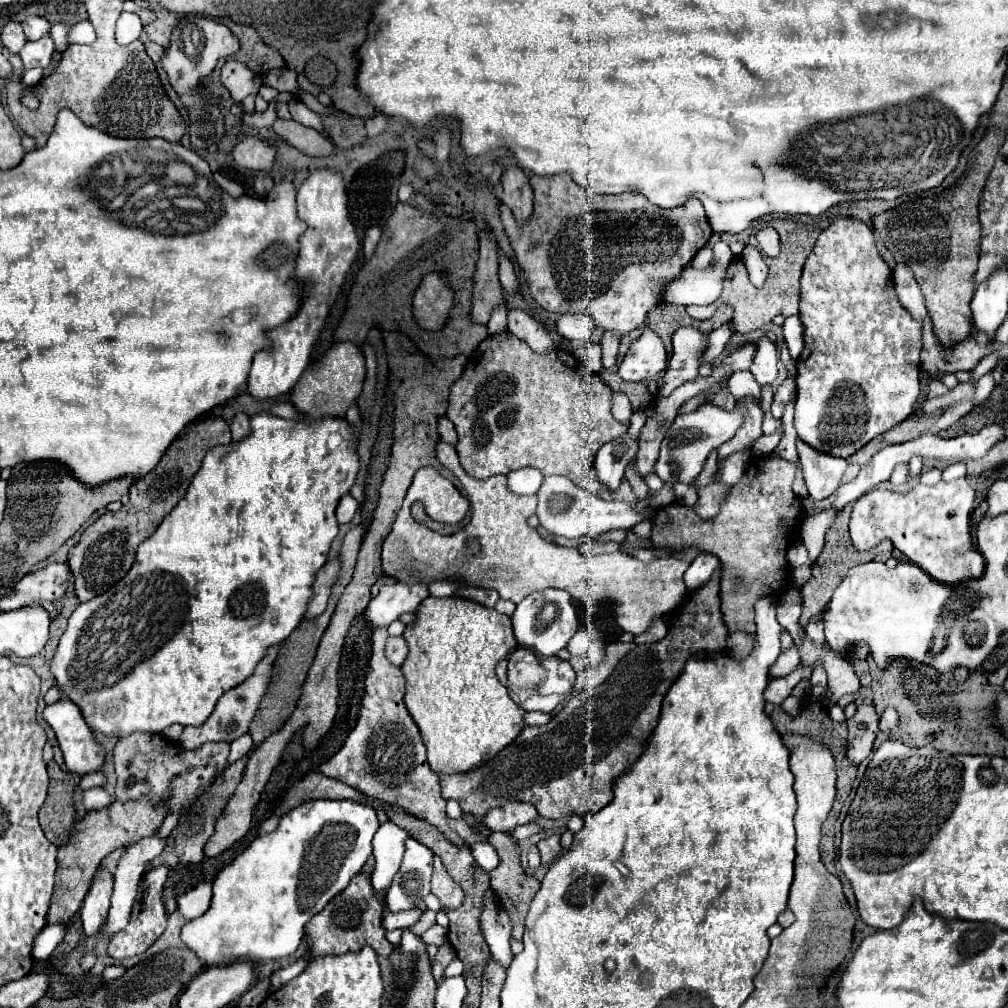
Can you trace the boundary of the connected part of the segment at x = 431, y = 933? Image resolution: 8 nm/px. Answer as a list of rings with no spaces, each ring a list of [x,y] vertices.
[[[435,924],[435,926],[431,926],[431,928],[423,934],[423,938],[425,938],[425,942],[429,942],[429,944],[441,946],[441,944],[447,942],[447,930],[441,928],[439,924]]]

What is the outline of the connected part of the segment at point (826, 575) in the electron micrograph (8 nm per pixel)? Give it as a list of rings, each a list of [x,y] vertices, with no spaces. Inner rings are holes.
[[[841,512],[835,520],[835,524],[831,526],[831,530],[827,532],[825,536],[825,546],[823,546],[823,552],[821,556],[817,558],[817,562],[813,564],[813,574],[811,574],[811,580],[801,588],[801,594],[803,594],[803,614],[799,618],[799,624],[805,626],[809,622],[811,616],[815,616],[817,612],[825,610],[825,606],[829,604],[831,596],[833,596],[833,590],[841,584],[841,580],[847,576],[849,568],[857,566],[857,564],[865,564],[869,560],[875,560],[877,552],[875,550],[869,550],[869,552],[859,552],[859,550],[853,550],[853,546],[849,544],[849,530],[847,530],[847,524],[849,524],[849,512]]]

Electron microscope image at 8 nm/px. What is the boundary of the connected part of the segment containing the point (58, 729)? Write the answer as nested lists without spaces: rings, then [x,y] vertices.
[[[63,700],[63,702],[51,704],[51,706],[47,706],[43,710],[43,716],[49,722],[49,726],[55,730],[55,736],[57,736],[57,742],[59,742],[59,746],[63,750],[65,764],[67,764],[69,772],[75,772],[75,774],[83,776],[83,774],[97,772],[105,764],[105,750],[97,742],[93,730],[87,726],[87,722],[81,716],[81,710],[79,710],[77,704],[73,704],[71,700]]]

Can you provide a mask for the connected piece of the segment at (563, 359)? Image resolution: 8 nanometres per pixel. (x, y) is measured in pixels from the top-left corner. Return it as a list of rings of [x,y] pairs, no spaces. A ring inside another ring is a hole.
[[[509,332],[493,334],[477,346],[467,360],[461,378],[449,388],[447,418],[457,430],[459,440],[455,450],[459,454],[459,462],[475,480],[487,480],[495,474],[509,474],[513,470],[533,466],[539,468],[543,476],[561,474],[585,488],[589,494],[599,496],[601,492],[609,492],[597,478],[595,456],[607,440],[619,438],[629,428],[629,424],[613,418],[611,396],[611,388],[603,384],[601,376],[591,372],[575,354],[567,350],[539,354],[519,338],[513,338]]]

